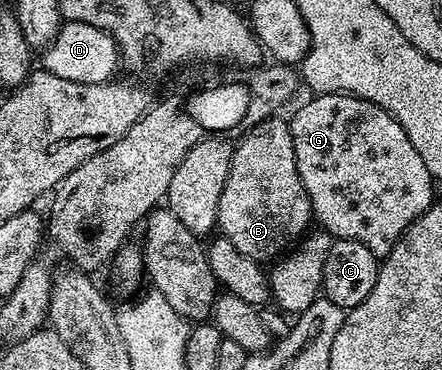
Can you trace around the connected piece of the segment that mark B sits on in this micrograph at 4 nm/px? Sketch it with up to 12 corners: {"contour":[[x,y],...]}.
{"contour":[[289,120],[234,145],[217,228],[273,262],[311,228]]}

